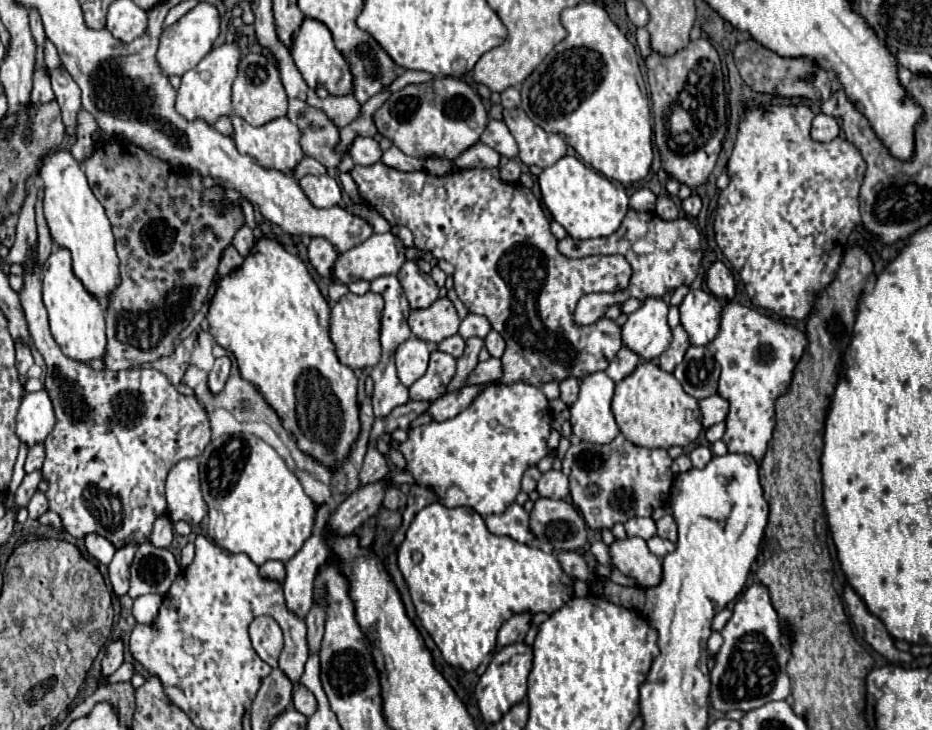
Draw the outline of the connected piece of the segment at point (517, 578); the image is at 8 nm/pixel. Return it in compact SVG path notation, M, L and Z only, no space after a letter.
M431 503L431 505L427 505L427 507L423 507L423 509L415 515L411 527L407 529L405 541L399 545L399 569L401 569L401 573L403 573L405 581L407 581L407 587L409 587L413 605L415 605L415 611L417 611L417 615L419 615L423 627L427 629L427 633L433 637L435 645L441 649L443 659L445 659L449 665L459 667L459 669L465 669L465 671L477 669L477 667L481 665L481 661L491 655L491 651L493 651L493 647L495 647L495 637L497 637L499 627L513 615L511 609L515 609L515 613L541 613L541 611L543 611L543 613L555 613L557 609L561 609L561 607L573 597L573 577L567 575L567 573L559 567L555 555L543 553L539 547L529 547L529 545L517 543L517 541L513 541L511 537L493 535L493 533L487 529L487 525L485 525L485 521L481 519L481 515L479 515L477 511L473 511L473 509L469 509L469 507L453 507L453 509L451 509L451 507L445 507L445 505L441 505L441 503Z

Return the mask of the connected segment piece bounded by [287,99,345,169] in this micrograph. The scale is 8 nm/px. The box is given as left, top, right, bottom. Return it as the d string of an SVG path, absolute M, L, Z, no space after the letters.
M289 99L289 113L287 113L287 117L291 119L291 123L295 123L301 129L301 147L303 147L305 155L321 161L329 169L339 165L339 161L345 155L345 153L337 153L335 151L335 145L339 143L339 129L321 109L311 107L305 101L301 101L301 99Z

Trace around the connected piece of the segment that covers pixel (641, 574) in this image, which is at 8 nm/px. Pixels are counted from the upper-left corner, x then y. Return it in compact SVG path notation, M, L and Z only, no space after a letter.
M641 537L615 539L609 545L611 563L629 577L635 577L641 587L653 587L661 579L661 559L653 555Z

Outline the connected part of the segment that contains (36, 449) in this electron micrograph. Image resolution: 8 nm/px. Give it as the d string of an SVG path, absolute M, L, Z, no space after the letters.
M43 443L31 445L29 453L27 453L27 461L25 461L25 473L41 469L43 461L45 461L45 445Z

